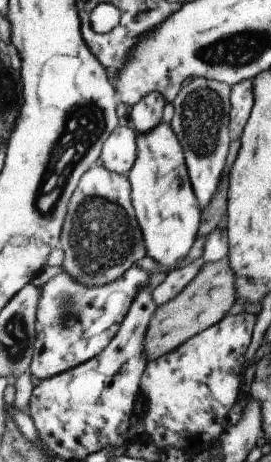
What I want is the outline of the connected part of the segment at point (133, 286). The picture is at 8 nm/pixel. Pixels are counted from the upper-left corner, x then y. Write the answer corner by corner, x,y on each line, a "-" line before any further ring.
133,266
119,280
104,286
84,286
64,269
41,287
36,323
36,344
30,373
44,380
98,356
121,329
141,288
148,287
151,274

